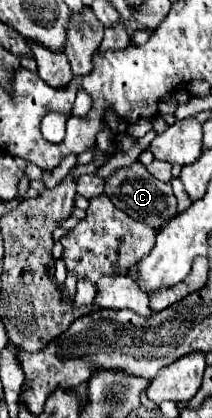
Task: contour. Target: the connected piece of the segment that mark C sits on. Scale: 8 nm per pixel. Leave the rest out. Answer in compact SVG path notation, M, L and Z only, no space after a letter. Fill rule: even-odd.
M134 163L130 167L116 169L110 177L106 177L104 195L110 195L110 201L120 211L128 213L132 219L148 223L154 229L158 229L162 223L168 223L176 215L176 197L172 193L170 183L162 183L154 179L142 163Z

